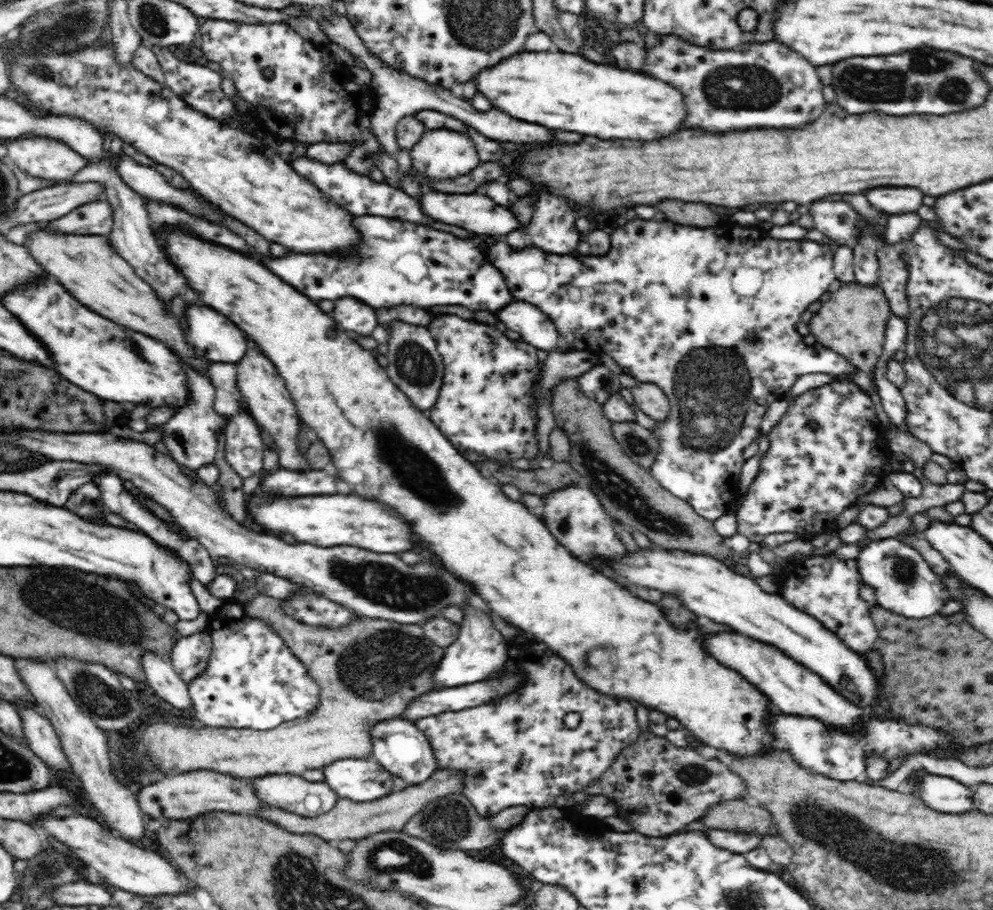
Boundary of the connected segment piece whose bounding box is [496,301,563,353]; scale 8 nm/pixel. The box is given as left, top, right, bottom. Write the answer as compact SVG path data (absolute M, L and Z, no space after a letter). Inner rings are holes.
M514 301L496 315L508 329L520 334L520 340L538 350L548 353L563 344L552 319L532 304Z

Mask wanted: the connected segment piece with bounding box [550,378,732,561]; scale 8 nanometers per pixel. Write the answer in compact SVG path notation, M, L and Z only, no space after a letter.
M566 378L551 394L551 411L555 424L565 432L571 444L567 460L581 476L580 484L596 493L607 514L614 520L629 524L644 533L652 543L675 552L704 554L716 560L730 558L732 550L709 520L702 518L684 500L670 494L651 475L626 456L611 431L611 421L605 417L603 405L586 396L578 387L578 378Z

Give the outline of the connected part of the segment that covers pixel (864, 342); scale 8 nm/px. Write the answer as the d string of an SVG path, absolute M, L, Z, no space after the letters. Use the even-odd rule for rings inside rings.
M854 281L842 284L831 295L828 302L822 303L821 310L812 316L808 324L810 334L817 338L819 348L837 352L873 379L884 350L885 328L893 314L884 291L878 284L864 286Z

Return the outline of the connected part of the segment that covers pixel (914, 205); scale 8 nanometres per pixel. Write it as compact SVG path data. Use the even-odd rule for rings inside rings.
M876 188L867 190L864 194L876 210L889 215L915 212L923 205L922 198L925 196L916 188Z

